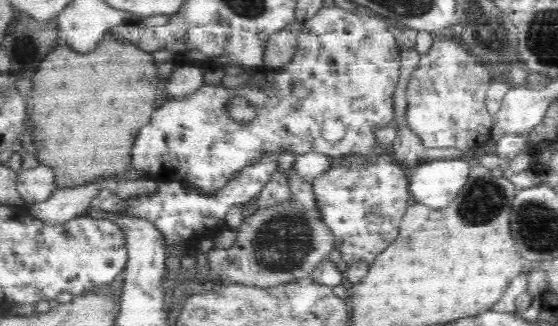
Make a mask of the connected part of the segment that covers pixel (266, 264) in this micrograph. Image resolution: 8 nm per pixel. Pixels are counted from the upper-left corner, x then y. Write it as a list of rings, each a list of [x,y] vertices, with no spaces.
[[[291,168],[287,171],[288,187],[291,199],[269,208],[255,208],[252,204],[246,208],[243,222],[236,229],[237,240],[228,249],[214,247],[206,253],[209,265],[209,277],[213,285],[223,283],[241,283],[244,285],[269,288],[280,284],[290,283],[303,277],[310,276],[316,266],[334,249],[334,234],[320,218],[320,210],[316,206],[313,184],[302,180],[298,172]]]

